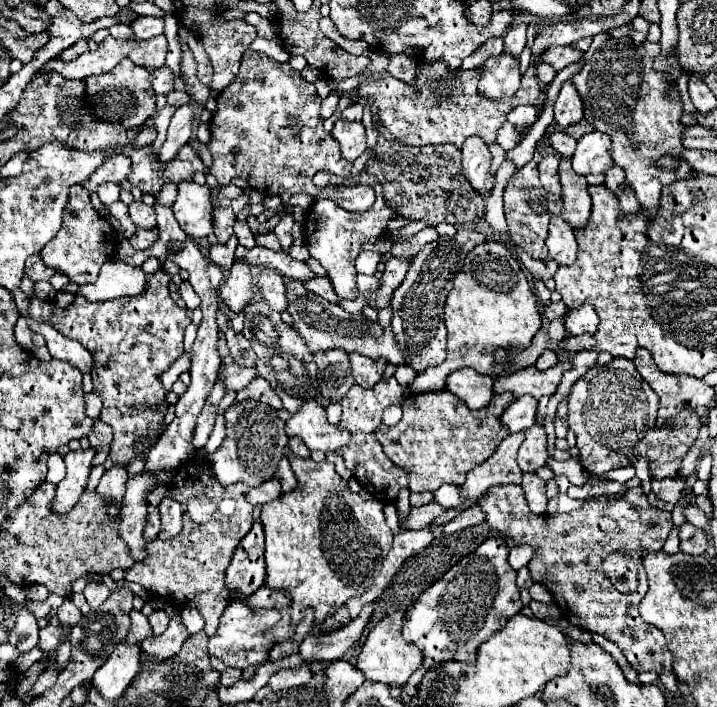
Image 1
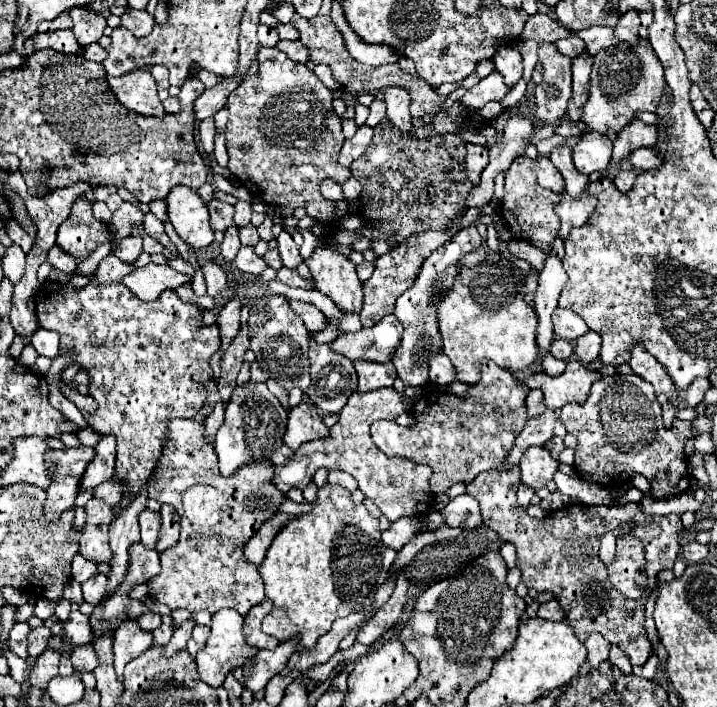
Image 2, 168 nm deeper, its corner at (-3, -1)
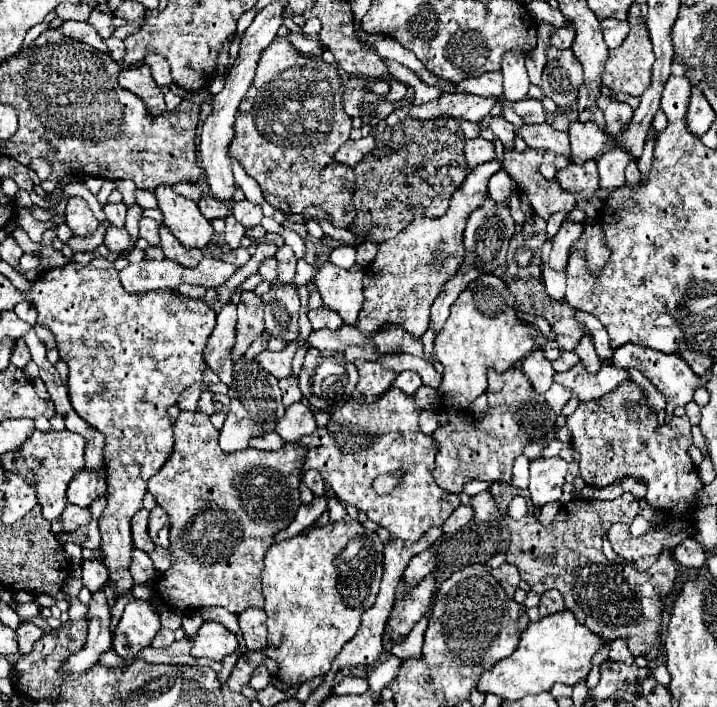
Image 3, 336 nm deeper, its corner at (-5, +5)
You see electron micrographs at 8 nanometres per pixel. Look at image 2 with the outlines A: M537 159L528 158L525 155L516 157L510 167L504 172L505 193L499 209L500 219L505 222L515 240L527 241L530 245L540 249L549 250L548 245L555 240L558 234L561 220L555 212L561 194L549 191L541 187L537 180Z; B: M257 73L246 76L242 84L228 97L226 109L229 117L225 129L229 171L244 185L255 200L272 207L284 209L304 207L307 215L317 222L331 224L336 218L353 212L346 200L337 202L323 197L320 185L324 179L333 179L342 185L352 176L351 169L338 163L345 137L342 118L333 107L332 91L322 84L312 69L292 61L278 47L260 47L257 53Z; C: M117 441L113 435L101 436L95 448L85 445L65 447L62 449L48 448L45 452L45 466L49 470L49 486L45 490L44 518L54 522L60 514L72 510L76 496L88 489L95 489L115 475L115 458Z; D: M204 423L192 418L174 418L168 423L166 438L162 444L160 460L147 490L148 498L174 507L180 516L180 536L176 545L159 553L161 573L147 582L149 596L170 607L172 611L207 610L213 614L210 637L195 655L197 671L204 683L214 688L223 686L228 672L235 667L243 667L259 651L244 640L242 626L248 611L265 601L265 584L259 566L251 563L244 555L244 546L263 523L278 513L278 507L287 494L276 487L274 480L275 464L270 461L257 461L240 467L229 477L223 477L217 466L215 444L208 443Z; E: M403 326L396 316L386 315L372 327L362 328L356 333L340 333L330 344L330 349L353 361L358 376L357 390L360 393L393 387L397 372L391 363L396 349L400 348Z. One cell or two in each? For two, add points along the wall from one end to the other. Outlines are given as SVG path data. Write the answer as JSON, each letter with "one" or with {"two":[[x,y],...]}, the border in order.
{"A":"one","B":"one","C":{"two":[[95,448],[94,454],[79,478],[78,494]]},"D":{"two":[[212,613],[220,608],[230,607],[242,617]]},"E":{"two":[[353,362],[357,359],[390,362]]}}

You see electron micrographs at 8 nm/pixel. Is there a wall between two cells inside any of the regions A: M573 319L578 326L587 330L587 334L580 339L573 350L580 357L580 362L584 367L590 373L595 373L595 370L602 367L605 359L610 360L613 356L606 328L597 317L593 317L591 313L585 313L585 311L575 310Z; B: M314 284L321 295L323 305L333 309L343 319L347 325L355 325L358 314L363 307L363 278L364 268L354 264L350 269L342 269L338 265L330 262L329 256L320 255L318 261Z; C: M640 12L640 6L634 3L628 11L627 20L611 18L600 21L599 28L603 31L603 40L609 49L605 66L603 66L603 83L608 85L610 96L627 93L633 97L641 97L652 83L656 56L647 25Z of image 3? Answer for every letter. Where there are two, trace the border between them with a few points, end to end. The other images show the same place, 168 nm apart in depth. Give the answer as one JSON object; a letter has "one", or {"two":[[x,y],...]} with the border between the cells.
{"A":{"two":[[587,334],[592,338],[596,354],[602,361]]},"B":"one","C":{"two":[[627,20],[629,32],[618,46],[609,49]]}}

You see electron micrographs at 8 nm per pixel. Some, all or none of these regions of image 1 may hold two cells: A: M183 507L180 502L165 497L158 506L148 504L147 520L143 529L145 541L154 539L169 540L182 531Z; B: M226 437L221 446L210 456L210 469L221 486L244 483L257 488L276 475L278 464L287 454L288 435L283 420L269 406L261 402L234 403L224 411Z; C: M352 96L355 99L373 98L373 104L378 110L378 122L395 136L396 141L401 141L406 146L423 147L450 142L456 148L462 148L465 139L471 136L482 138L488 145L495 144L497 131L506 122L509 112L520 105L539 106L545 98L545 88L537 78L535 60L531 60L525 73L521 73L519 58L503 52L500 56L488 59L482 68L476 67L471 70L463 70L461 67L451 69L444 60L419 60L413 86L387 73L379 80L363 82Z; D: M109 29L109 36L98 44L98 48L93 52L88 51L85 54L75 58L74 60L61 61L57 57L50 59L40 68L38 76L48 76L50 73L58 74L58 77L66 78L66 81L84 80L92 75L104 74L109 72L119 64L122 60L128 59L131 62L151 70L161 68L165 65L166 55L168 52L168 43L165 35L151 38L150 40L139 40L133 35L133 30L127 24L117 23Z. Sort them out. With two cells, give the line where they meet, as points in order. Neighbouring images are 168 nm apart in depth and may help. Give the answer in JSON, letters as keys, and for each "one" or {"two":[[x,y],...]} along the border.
{"A":{"two":[[158,506],[157,509],[160,516],[158,536]]},"B":"one","C":{"two":[[482,68],[477,89],[484,95],[493,98],[511,96],[519,86],[522,73]]},"D":{"two":[[109,35],[119,39],[135,39]]}}

